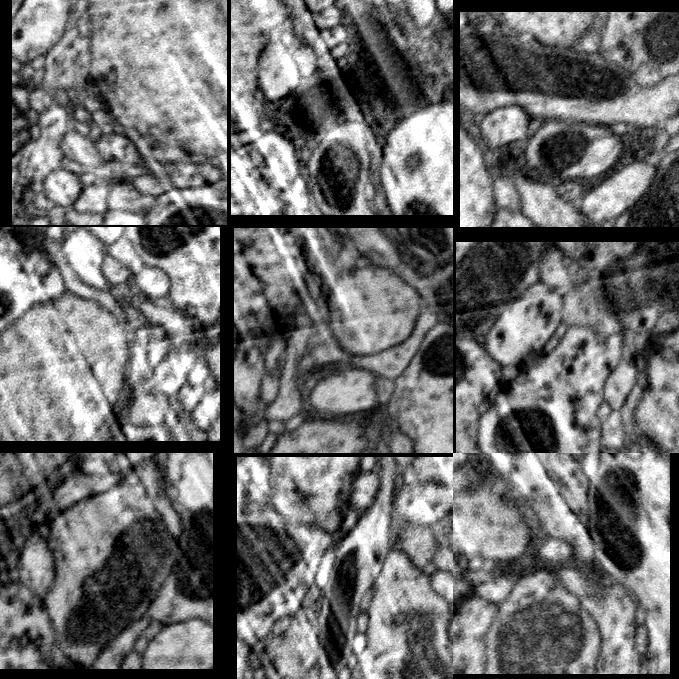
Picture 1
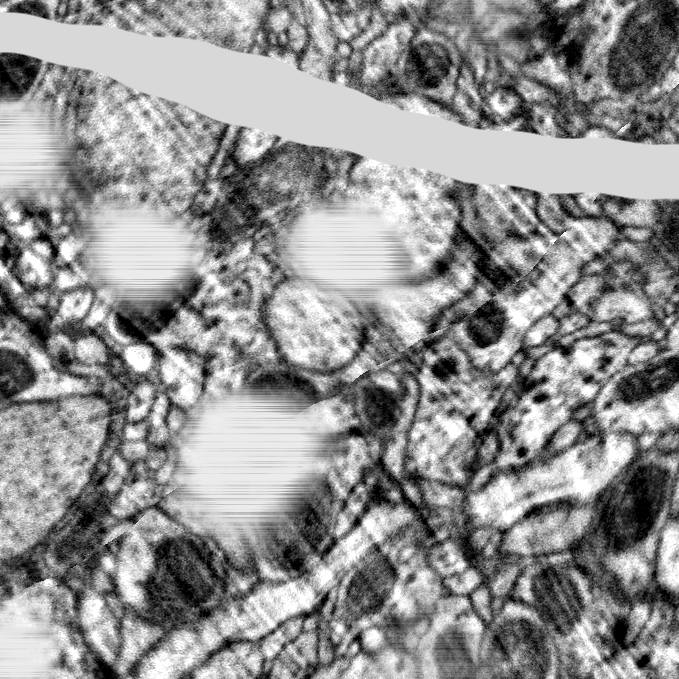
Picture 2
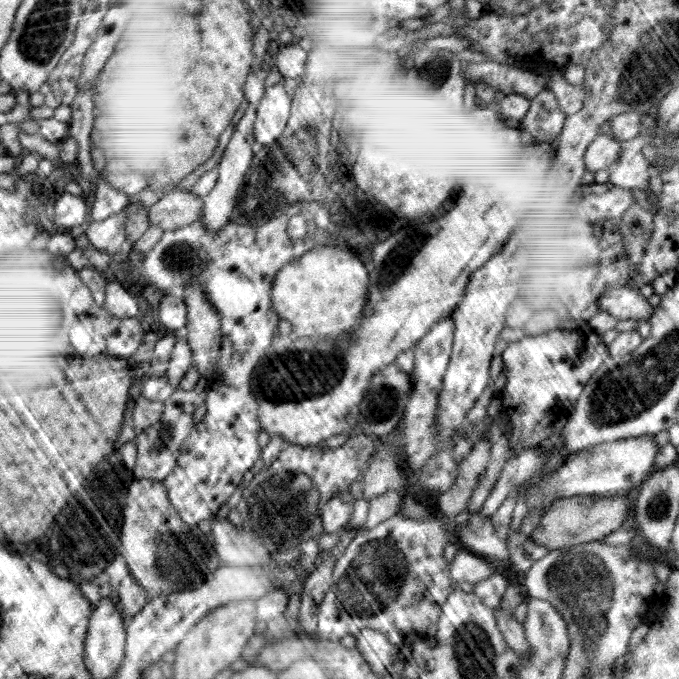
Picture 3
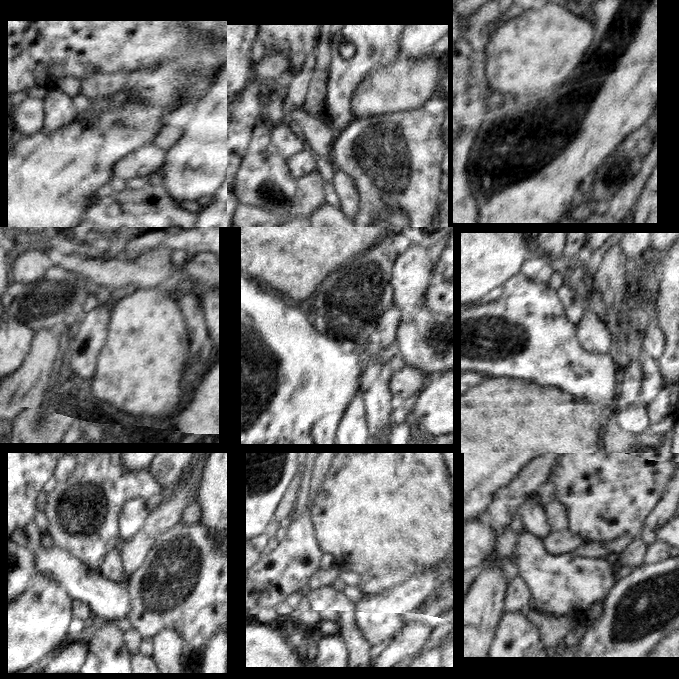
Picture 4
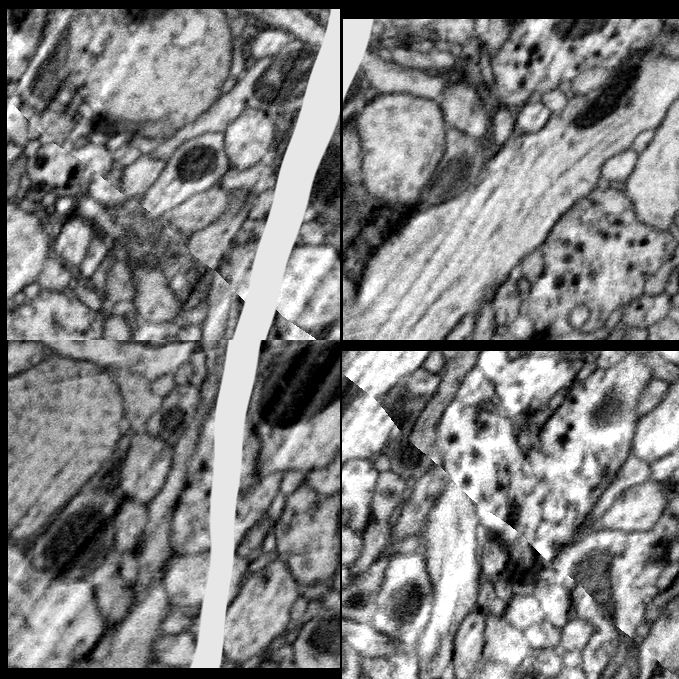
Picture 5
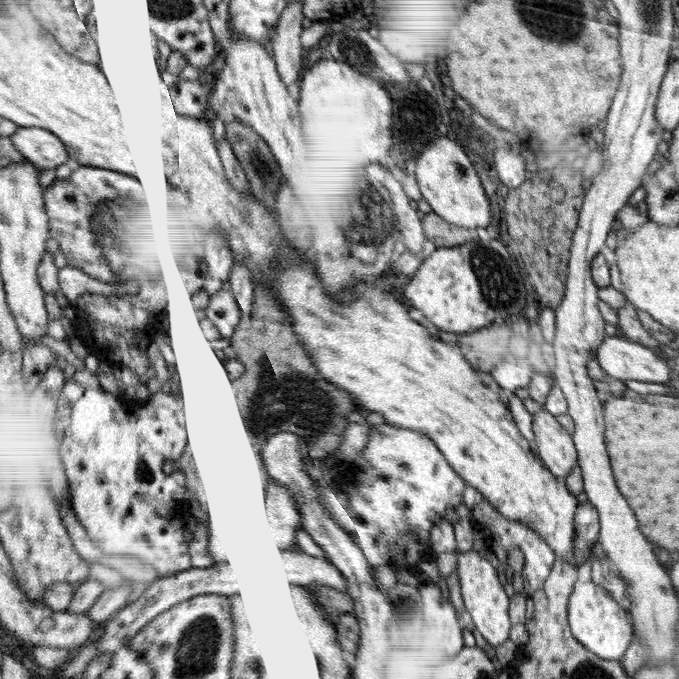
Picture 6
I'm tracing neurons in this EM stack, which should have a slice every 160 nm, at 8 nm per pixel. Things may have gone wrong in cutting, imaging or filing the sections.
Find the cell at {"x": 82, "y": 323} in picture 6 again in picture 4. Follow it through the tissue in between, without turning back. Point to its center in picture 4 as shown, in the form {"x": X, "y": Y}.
{"x": 620, "y": 467}

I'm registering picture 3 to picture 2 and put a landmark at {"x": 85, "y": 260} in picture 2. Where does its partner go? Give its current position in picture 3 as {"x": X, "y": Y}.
{"x": 119, "y": 202}

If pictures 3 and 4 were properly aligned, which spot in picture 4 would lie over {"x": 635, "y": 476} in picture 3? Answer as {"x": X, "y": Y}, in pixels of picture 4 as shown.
{"x": 428, "y": 49}

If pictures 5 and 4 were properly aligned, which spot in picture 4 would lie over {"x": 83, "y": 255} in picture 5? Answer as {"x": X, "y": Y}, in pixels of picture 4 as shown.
{"x": 561, "y": 256}

